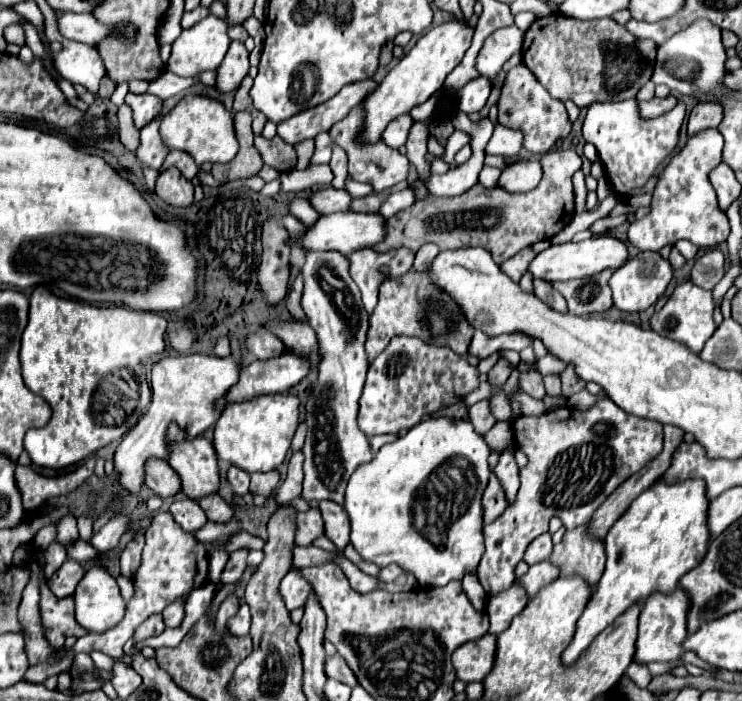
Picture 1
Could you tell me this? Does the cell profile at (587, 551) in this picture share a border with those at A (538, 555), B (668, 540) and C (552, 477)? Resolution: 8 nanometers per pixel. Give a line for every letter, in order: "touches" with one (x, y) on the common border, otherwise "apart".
A: touches (552, 552)
B: touches (604, 564)
C: touches (577, 527)

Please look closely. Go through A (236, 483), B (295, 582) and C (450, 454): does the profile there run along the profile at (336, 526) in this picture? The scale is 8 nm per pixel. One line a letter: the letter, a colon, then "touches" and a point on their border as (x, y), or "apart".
A: apart
B: apart
C: touches (349, 521)

